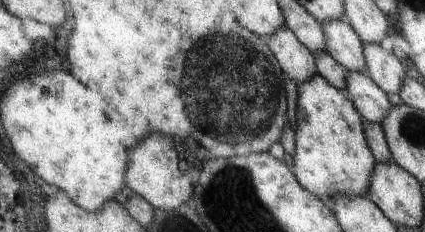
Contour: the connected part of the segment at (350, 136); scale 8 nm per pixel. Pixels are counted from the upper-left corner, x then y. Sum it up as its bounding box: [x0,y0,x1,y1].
[294,73,374,202]

